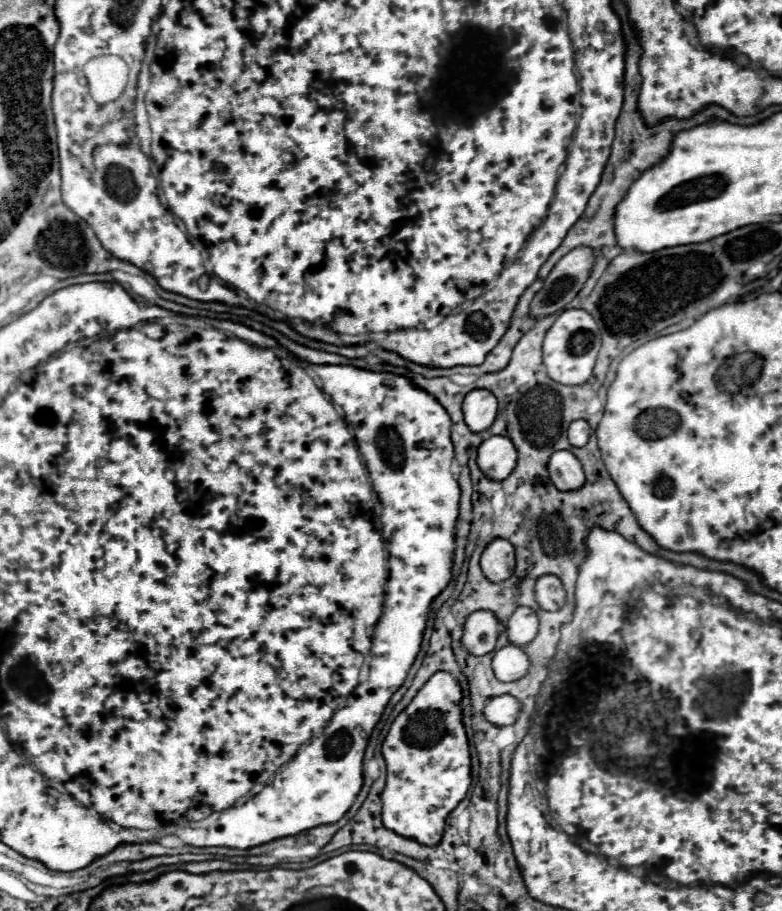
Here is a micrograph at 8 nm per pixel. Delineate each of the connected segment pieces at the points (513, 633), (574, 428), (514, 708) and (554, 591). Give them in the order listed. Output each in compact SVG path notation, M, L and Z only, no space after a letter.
M519 606L507 622L507 638L515 646L527 646L539 630L539 620L531 608Z
M575 420L569 426L569 444L571 446L585 446L589 440L589 424L585 420Z
M509 694L489 698L489 702L483 708L483 716L493 726L509 726L509 724L513 724L517 720L519 712L521 712L521 704Z
M541 576L535 582L535 598L543 610L559 610L565 604L561 580L557 576Z

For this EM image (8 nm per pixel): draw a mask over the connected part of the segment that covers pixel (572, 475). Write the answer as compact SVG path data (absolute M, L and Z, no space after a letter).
M557 450L547 462L549 478L559 490L575 490L583 486L583 468L575 454L569 450Z

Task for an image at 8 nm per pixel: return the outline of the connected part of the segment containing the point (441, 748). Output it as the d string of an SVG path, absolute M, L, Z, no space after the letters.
M437 672L415 696L415 700L393 720L387 738L383 740L381 752L387 764L387 784L381 792L383 802L383 826L397 832L399 836L407 836L419 840L421 844L439 844L445 830L447 814L465 798L471 786L471 756L465 728L461 724L461 686L459 682L447 674Z

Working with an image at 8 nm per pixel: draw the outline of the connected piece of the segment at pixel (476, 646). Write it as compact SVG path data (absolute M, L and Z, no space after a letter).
M477 610L467 616L463 626L461 644L473 656L483 656L493 652L497 636L501 632L501 624L493 612Z

